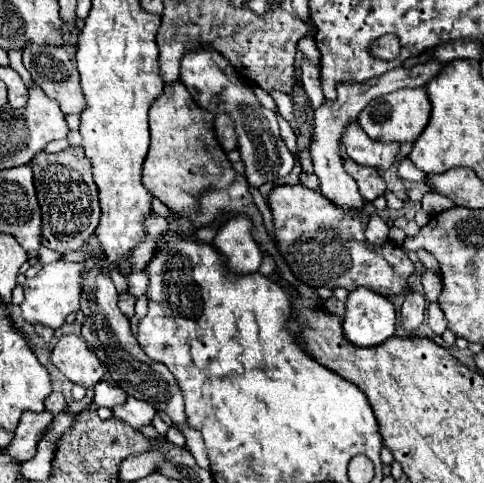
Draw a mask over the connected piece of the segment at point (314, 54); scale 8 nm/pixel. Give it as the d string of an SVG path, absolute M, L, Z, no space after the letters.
M304 36L304 38L298 40L298 52L302 52L302 58L304 60L312 60L312 62L318 62L320 60L320 52L316 48L312 36Z

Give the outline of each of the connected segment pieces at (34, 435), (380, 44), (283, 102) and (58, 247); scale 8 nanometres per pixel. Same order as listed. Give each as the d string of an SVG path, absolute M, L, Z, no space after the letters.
M24 412L14 432L14 440L10 448L6 448L4 452L10 456L16 456L16 460L22 460L22 462L34 458L38 450L38 442L40 442L40 430L48 428L50 422L52 422L50 412L40 412L40 414Z
M384 34L372 44L372 54L382 60L394 60L400 54L400 40L394 34Z
M272 90L270 92L279 113L288 120L288 124L292 126L292 130L298 134L298 128L300 128L300 120L298 116L293 113L293 104L291 97L288 94L280 92L278 90Z
M68 146L58 154L36 154L30 162L30 168L34 172L34 186L42 208L42 244L60 254L78 250L88 236L94 234L100 220L100 198L92 176L92 162L84 156L80 146Z

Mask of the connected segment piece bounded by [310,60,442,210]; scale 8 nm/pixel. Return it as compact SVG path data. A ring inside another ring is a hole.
M430 60L426 64L416 64L412 68L388 70L386 74L372 78L368 82L362 82L362 84L342 84L342 86L338 86L338 100L324 102L322 108L314 110L314 130L312 130L310 154L312 154L312 162L314 162L314 174L320 178L320 190L328 200L332 200L336 206L340 206L344 210L362 208L362 204L364 204L364 198L360 196L360 192L356 188L356 180L346 174L346 170L342 166L342 156L340 156L342 134L344 134L346 126L356 120L358 112L362 108L366 108L378 96L390 94L390 92L400 90L400 88L426 86L426 82L432 80L440 70L442 70L442 64L436 60Z

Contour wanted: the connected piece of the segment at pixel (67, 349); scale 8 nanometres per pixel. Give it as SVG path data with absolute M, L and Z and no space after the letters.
M62 336L58 340L58 344L52 350L52 364L74 384L82 384L84 388L94 386L96 382L102 380L104 374L104 366L100 364L100 360L96 358L96 354L88 348L88 344L84 342L84 338L80 336Z

